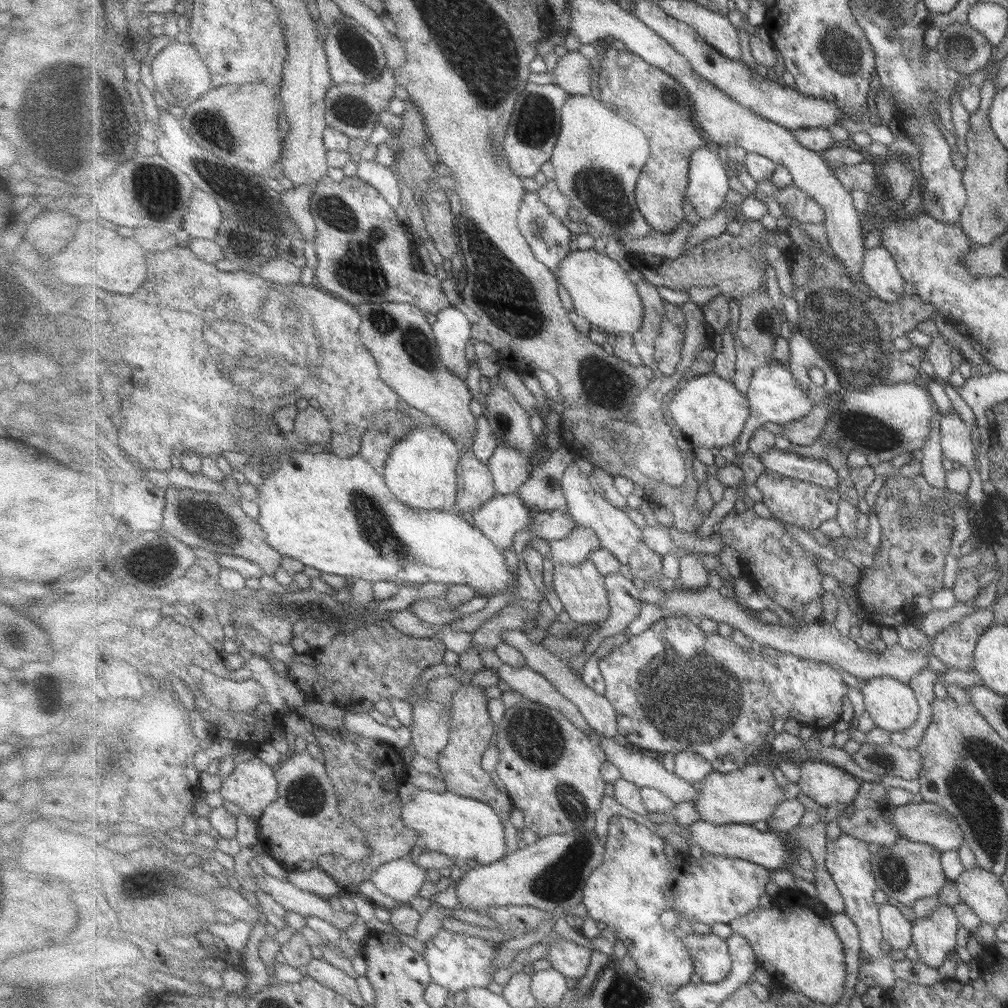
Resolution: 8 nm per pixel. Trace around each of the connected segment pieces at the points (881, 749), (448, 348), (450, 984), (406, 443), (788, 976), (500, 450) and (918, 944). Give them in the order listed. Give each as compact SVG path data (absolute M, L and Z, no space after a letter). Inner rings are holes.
M865 742L853 754L853 760L865 771L915 780L923 771L923 756L917 751L895 746L892 742L883 746L871 746Z
M456 307L444 308L432 320L434 335L438 343L441 362L453 374L467 380L469 362L467 362L467 344L472 342L473 324Z
M441 929L425 943L423 951L423 956L430 966L432 982L450 990L451 993L471 987L489 988L493 982L493 974L498 970L493 964L497 958L496 945L494 942L473 935Z
M419 425L395 443L381 473L403 504L417 510L453 512L458 502L458 464L462 453L463 448L451 435L434 425Z
M797 888L780 889L772 906L768 909L758 908L751 913L730 922L734 933L744 936L753 946L758 963L771 977L771 981L779 982L785 990L801 992L813 1002L825 1005L837 1004L845 992L847 978L846 946L835 930L834 913L827 910L825 904L816 897L811 897Z
M497 446L488 465L499 495L517 495L523 484L529 480L535 466L522 451L515 450L512 446Z
M941 904L931 916L916 918L913 923L913 944L919 960L929 967L939 968L957 946L960 922L955 910Z

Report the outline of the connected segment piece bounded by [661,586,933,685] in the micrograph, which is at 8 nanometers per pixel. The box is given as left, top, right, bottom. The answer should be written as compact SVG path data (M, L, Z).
M679 586L673 592L664 593L666 602L661 607L673 617L689 618L697 624L703 618L711 619L716 623L725 623L733 629L741 631L751 641L758 643L761 648L768 647L774 653L793 654L801 659L810 659L811 661L831 666L839 666L858 680L889 676L889 678L895 678L895 680L909 685L915 676L921 674L927 668L927 656L932 655L933 639L929 639L930 644L927 650L907 651L897 644L885 649L883 652L876 652L859 648L855 640L851 640L849 636L839 634L839 630L831 623L807 624L799 632L793 632L793 630L782 627L780 624L765 624L759 618L750 615L735 596L721 596L717 589L709 588L708 586L701 591L684 590Z

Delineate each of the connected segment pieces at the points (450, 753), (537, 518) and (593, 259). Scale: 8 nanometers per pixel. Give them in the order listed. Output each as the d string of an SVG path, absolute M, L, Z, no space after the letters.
M463 682L453 694L449 710L451 736L437 761L448 790L467 798L479 799L479 802L489 803L498 811L502 820L508 820L511 810L515 807L514 803L508 794L503 794L495 786L490 774L481 766L483 752L491 746L491 738L495 734L495 726L489 714L489 696L485 688L477 688Z
M564 510L540 512L532 514L528 530L536 537L551 541L565 538L575 527L576 522Z
M578 249L561 261L556 274L558 281L571 294L573 311L593 326L614 334L616 338L622 334L635 334L642 327L644 308L641 295L617 260L594 249Z

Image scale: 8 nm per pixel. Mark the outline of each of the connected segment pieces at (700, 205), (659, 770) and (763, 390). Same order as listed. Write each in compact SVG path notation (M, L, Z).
M703 147L691 155L687 197L700 219L709 219L723 209L728 184L729 174L717 151Z
M599 735L598 743L604 750L605 755L607 756L607 761L613 764L622 773L622 779L633 782L633 784L640 786L641 789L647 787L660 790L676 803L694 801L697 798L699 785L691 784L690 782L683 780L683 778L676 776L674 772L665 770L663 762L658 758L643 756L641 752L632 750L628 744L617 744L613 738L608 736Z
M777 360L755 370L748 390L748 402L750 403L750 417L747 420L746 429L735 442L734 452L738 458L735 464L741 462L743 452L750 449L753 433L761 429L763 424L771 422L781 425L803 420L815 406L814 402L803 392L802 386L799 386L795 375L788 369L788 365Z

